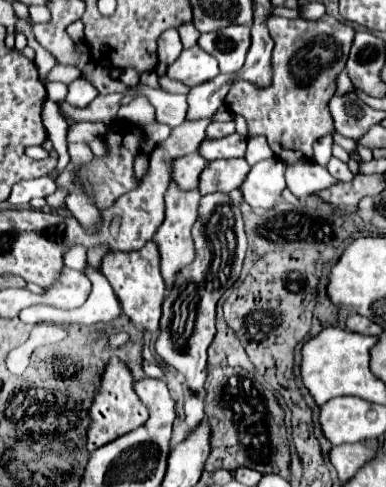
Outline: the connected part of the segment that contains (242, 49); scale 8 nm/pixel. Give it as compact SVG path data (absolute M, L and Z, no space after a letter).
M230 25L222 31L204 33L198 45L218 61L220 73L238 73L250 47L250 27Z

